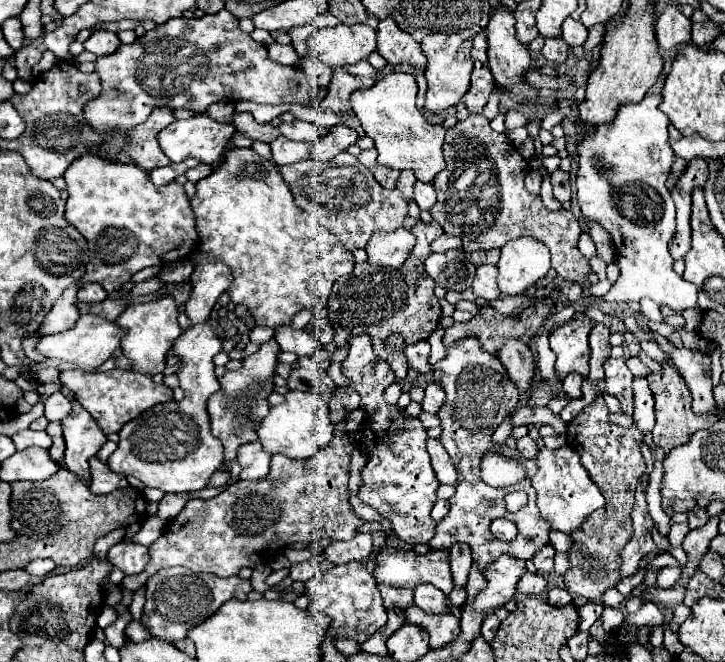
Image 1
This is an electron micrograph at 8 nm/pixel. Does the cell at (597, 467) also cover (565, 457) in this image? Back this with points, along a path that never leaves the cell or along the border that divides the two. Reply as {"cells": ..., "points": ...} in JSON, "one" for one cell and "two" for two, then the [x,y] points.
{"cells":"two","points":[[567,447],[573,448],[578,452],[582,466],[586,468],[590,478],[598,486],[605,500],[603,508],[592,512],[584,520]]}

